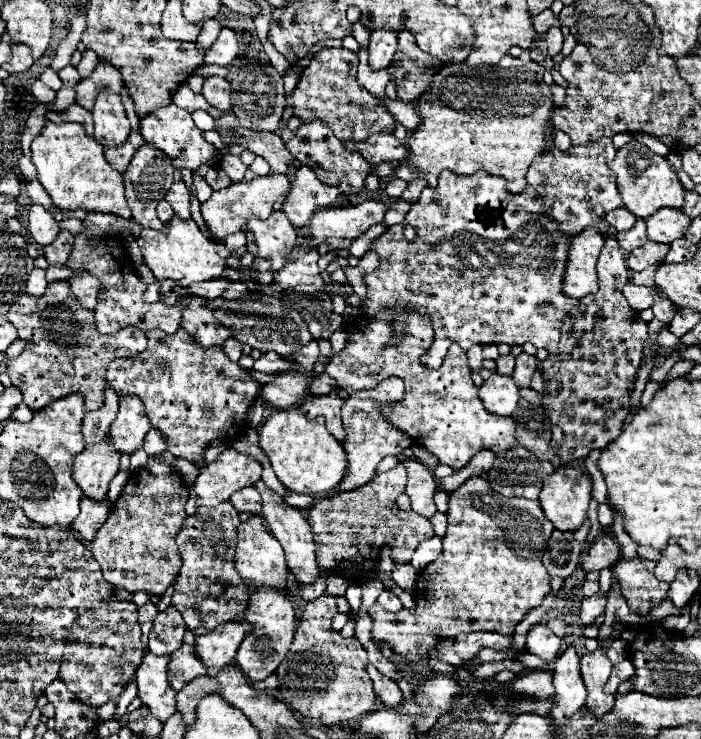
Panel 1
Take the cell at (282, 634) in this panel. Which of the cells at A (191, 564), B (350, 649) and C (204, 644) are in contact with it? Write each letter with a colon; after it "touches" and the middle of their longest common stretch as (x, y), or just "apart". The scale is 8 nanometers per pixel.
A: touches (237, 571)
B: touches (289, 645)
C: touches (244, 638)

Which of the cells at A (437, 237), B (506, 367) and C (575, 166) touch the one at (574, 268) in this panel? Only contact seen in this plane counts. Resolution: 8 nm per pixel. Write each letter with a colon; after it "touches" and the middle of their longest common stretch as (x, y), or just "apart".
A: touches (567, 248)
B: apart
C: touches (583, 230)

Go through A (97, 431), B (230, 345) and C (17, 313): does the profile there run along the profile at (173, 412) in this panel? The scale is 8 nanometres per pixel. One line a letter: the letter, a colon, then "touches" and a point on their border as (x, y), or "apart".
A: touches (113, 390)
B: touches (227, 355)
C: touches (124, 357)

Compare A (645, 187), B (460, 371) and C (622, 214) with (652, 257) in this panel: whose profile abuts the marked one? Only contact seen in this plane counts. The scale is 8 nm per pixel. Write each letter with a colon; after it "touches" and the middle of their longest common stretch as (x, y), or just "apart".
A: apart
B: apart
C: apart

